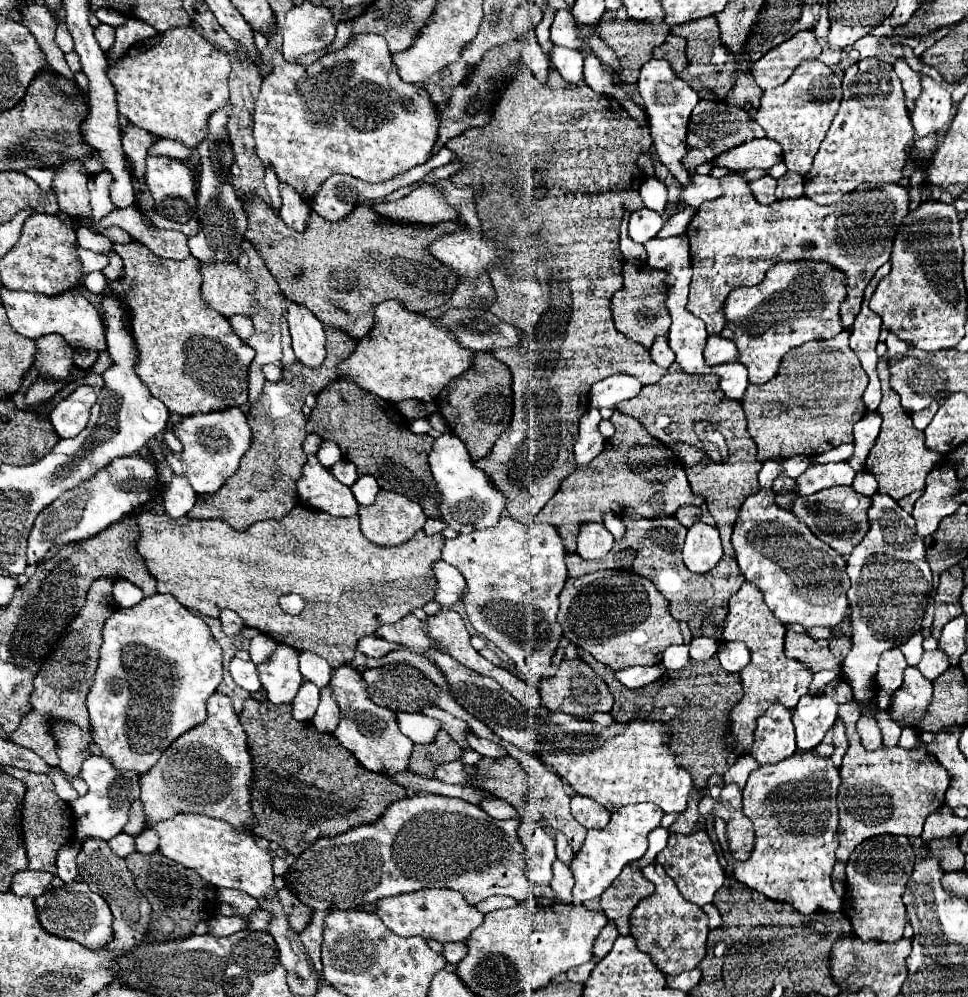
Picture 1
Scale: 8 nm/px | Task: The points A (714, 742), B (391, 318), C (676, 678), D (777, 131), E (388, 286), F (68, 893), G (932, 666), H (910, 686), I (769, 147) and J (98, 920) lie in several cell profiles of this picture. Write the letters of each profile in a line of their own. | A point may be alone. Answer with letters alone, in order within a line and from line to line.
A C
B
D
E
F J
G
H
I

